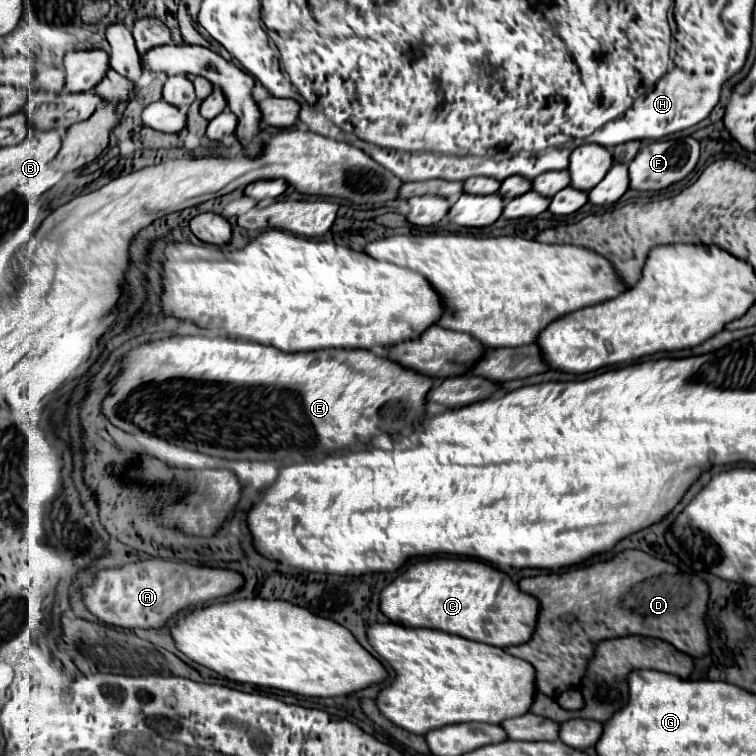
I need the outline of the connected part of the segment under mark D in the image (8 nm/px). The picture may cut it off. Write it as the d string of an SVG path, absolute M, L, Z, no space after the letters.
M624 550L588 568L524 578L518 586L540 602L540 610L532 638L526 644L506 648L506 652L534 666L536 690L550 698L578 688L588 658L600 640L638 634L670 642L676 650L684 650L690 656L704 656L708 652L708 632L704 626L708 584L642 550Z

